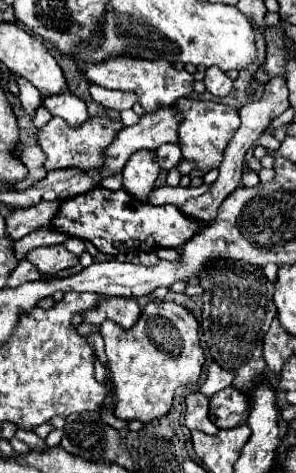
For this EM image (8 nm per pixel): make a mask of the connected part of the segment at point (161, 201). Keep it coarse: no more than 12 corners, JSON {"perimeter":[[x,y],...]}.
{"perimeter":[[208,185],[154,189],[150,205],[176,205],[208,191]]}

